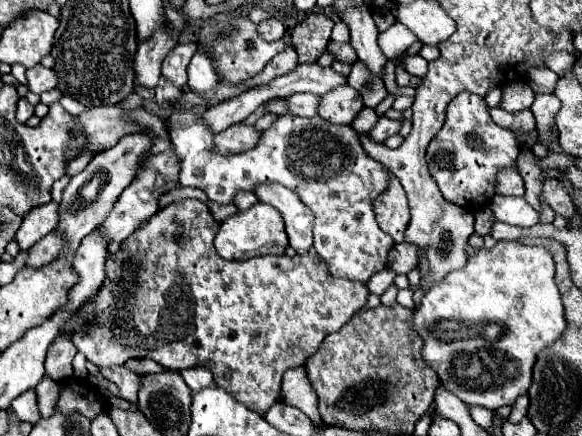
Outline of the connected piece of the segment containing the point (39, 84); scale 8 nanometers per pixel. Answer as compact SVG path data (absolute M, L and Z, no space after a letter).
M36 64L32 68L26 70L26 78L28 78L28 90L42 94L46 90L52 90L56 86L56 74L50 68L44 68L42 64Z

